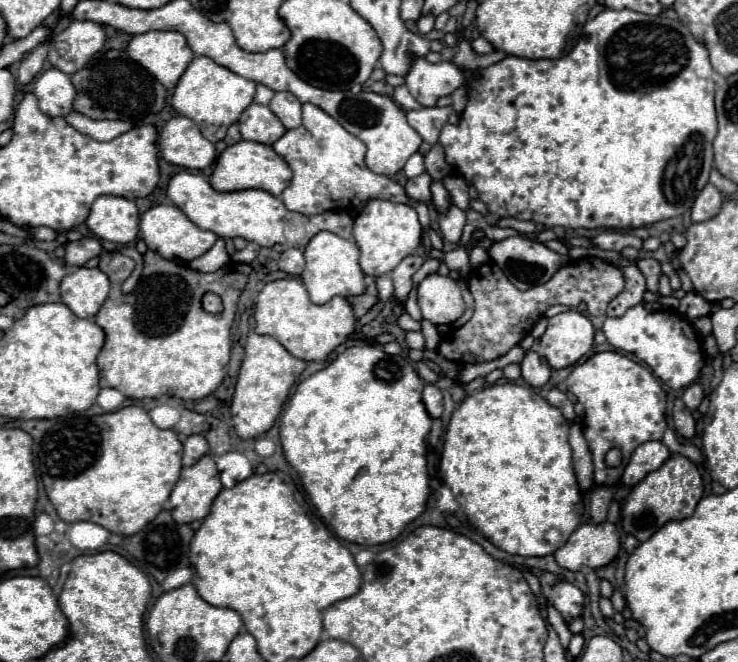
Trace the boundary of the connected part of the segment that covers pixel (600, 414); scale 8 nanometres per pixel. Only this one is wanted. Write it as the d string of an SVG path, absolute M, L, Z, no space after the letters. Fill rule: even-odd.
M600 352L586 362L574 366L566 378L568 390L584 406L584 438L594 458L594 482L598 486L612 486L620 480L624 466L636 446L648 440L662 440L666 430L666 392L660 380L642 364L618 352ZM610 448L620 448L622 464L616 468L606 466L604 456Z

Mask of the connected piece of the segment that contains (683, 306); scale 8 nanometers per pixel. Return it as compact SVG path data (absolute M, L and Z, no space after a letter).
M686 292L684 298L680 300L678 312L688 320L694 320L694 318L700 318L700 316L710 316L710 302L706 302L696 292Z

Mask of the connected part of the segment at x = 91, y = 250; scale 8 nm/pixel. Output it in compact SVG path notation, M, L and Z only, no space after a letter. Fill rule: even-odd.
M82 238L78 242L68 242L66 244L66 264L70 266L84 266L90 258L100 256L102 244L98 238Z

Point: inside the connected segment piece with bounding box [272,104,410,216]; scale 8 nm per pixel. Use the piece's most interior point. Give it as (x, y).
(328, 163)

